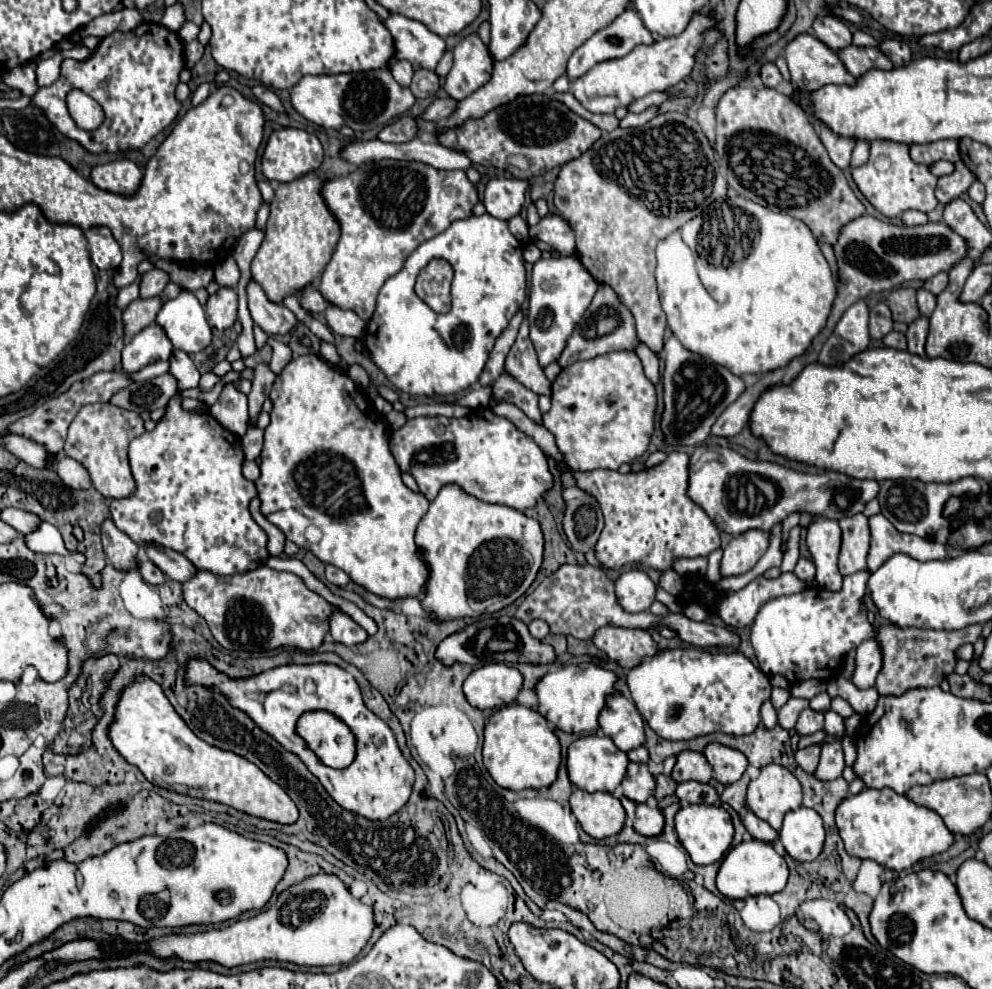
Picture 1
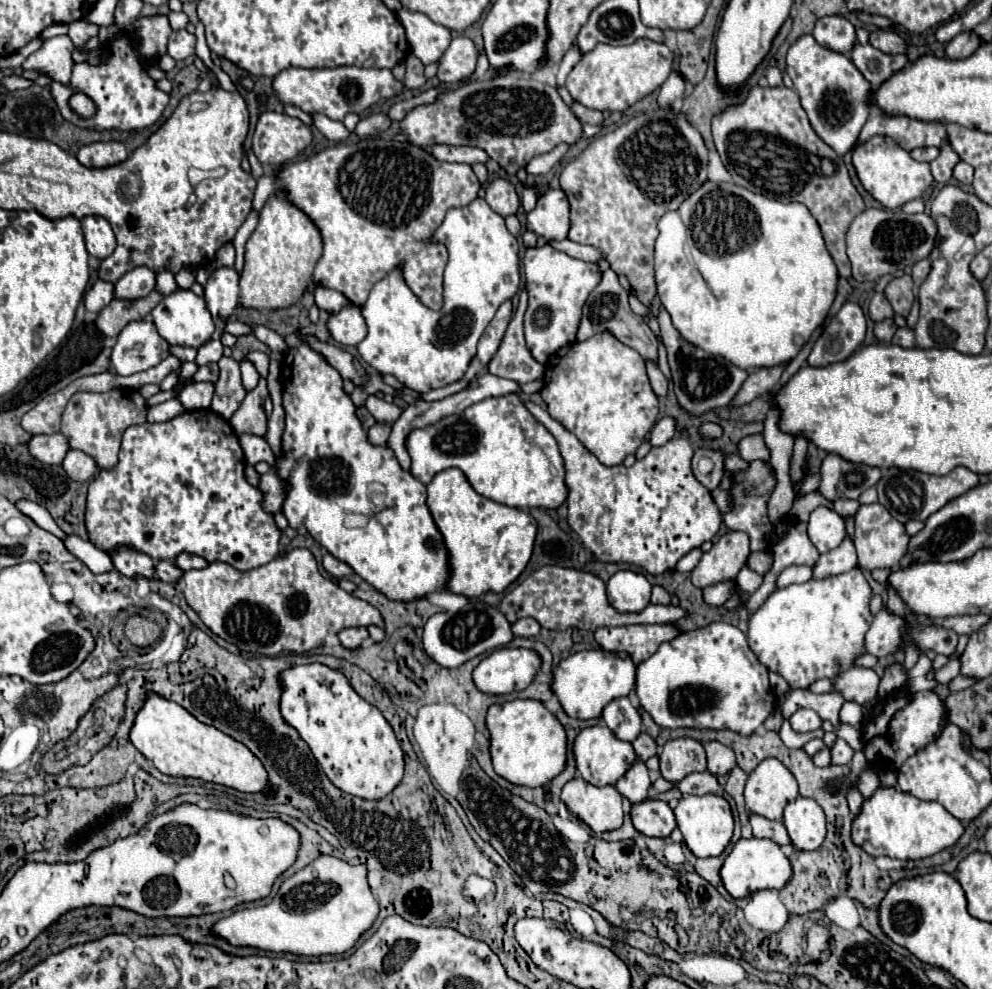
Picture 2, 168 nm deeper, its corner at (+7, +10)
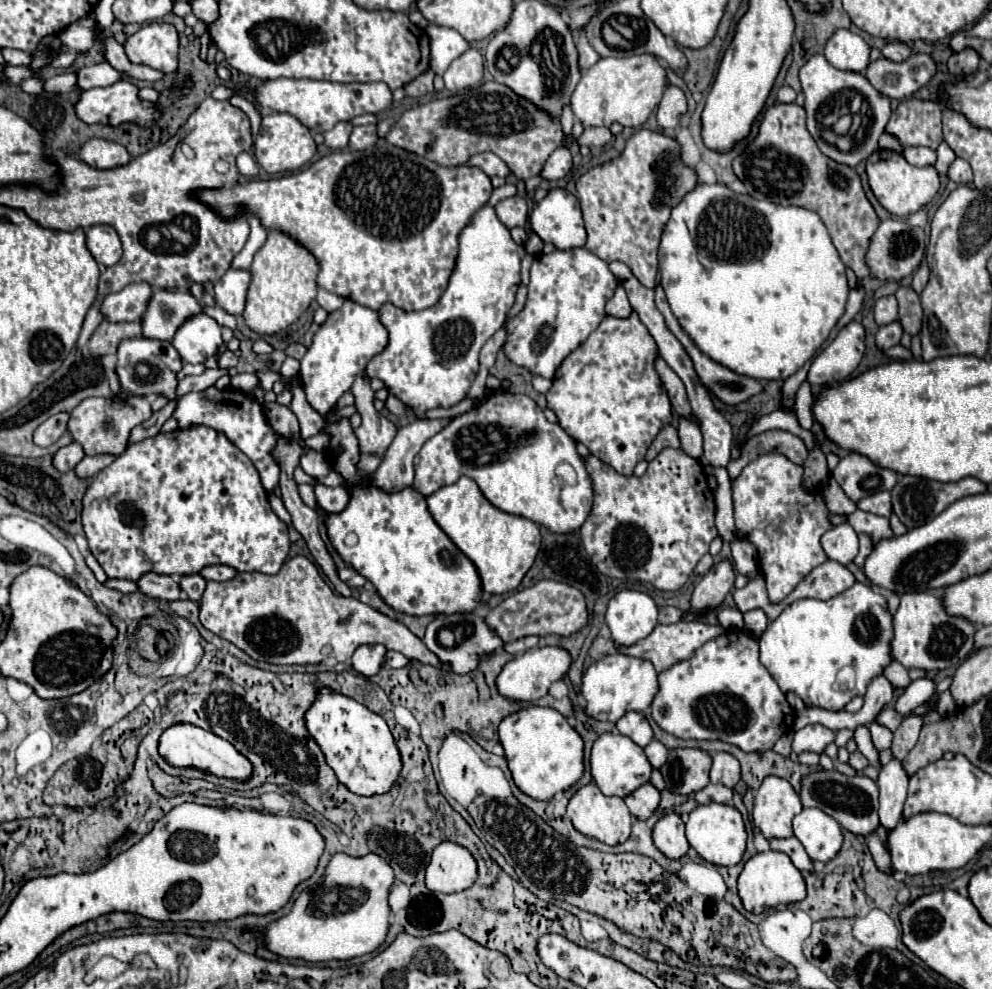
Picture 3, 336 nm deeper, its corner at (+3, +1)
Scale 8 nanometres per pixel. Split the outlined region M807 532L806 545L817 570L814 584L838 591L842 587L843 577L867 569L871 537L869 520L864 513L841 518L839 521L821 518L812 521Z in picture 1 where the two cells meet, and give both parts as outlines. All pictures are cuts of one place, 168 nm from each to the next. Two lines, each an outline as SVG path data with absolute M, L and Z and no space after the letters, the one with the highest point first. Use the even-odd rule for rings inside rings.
M864 513L854 514L839 520L841 528L841 549L838 569L843 577L867 569L870 551L869 520Z
M828 518L812 521L807 532L806 545L817 570L814 584L832 591L840 590L843 576L838 569L841 549L839 521Z

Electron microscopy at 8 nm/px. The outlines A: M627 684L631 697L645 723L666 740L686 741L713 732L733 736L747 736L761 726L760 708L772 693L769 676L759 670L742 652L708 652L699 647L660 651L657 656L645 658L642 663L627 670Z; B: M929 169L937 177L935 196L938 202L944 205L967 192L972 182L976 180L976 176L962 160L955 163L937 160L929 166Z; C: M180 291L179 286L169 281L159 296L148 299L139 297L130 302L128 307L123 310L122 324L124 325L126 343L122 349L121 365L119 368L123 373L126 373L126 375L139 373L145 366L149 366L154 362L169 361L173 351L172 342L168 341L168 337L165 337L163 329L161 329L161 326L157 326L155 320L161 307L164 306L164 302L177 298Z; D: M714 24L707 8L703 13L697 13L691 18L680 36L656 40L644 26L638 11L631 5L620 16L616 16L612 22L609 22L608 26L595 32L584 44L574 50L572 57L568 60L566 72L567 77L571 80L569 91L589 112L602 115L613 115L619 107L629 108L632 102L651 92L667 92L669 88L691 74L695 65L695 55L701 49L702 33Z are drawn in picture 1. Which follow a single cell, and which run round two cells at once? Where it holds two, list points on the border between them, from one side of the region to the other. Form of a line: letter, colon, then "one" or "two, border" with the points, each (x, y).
A: one
B: two, border (954, 163), (954, 169), (950, 173), (937, 177)
C: two, border (154, 323), (144, 327), (126, 340)
D: two, border (655, 41), (650, 44), (639, 43), (621, 57), (598, 61), (582, 75), (571, 80)

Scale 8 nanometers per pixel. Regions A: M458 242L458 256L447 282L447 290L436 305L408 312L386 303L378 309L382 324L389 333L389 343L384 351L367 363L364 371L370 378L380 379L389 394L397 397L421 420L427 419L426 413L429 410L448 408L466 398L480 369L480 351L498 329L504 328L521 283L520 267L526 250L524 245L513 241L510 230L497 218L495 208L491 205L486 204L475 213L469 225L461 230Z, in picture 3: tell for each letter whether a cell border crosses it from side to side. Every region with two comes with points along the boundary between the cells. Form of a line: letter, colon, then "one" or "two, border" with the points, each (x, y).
A: one

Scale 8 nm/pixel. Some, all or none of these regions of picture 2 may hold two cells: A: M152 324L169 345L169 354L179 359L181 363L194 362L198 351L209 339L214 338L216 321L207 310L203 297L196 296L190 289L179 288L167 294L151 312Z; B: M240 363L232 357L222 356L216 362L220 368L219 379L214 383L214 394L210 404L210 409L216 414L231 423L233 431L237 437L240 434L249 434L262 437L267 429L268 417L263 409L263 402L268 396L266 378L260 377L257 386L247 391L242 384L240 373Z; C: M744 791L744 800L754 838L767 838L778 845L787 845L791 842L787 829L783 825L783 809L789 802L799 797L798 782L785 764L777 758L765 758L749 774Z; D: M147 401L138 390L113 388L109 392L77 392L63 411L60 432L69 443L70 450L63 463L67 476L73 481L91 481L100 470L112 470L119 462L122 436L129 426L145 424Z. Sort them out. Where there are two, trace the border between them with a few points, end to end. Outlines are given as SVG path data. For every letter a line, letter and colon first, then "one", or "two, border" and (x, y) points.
A: two, border (170, 345), (192, 346), (198, 350)
B: two, border (247, 391), (238, 408), (228, 420)
C: two, border (749, 813), (765, 817), (781, 820)
D: two, border (70, 449), (74, 448), (84, 451), (94, 461), (98, 470)

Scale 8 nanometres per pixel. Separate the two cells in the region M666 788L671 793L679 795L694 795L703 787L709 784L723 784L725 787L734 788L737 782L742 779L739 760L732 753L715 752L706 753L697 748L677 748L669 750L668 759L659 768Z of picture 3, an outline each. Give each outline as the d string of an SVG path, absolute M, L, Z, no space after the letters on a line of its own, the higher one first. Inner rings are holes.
M677 748L669 750L668 759L659 768L666 788L671 793L679 795L694 795L700 789L710 784L710 771L712 767L712 754L697 748Z
M715 752L712 754L710 784L723 784L734 788L742 779L739 760L732 753Z

